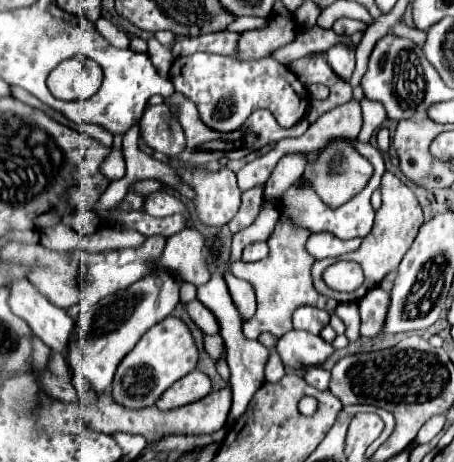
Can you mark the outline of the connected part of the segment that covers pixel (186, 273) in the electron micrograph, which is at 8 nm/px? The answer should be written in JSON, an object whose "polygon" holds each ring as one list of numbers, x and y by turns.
{"polygon":[[183,229,167,239,163,253,163,267,179,271,183,281,203,285,211,279,211,273,203,259,205,239,197,229]]}

